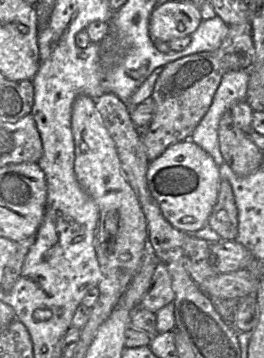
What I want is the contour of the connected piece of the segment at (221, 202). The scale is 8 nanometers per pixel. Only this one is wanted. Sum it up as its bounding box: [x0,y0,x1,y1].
[207,179,238,240]

